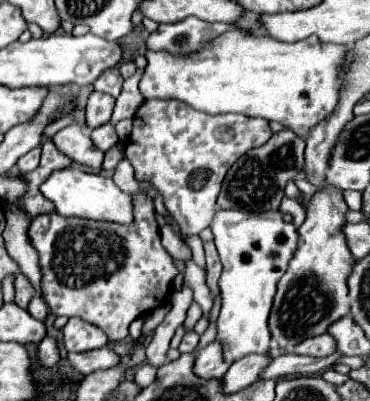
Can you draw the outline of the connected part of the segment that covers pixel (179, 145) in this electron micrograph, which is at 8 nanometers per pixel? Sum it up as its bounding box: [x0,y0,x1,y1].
[125,100,271,234]

